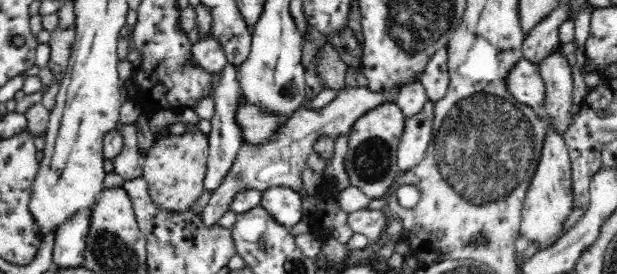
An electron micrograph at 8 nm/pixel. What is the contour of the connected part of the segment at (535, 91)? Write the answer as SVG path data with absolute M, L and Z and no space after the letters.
M527 59L516 61L508 71L506 90L518 102L537 109L545 102L545 85L536 64Z

